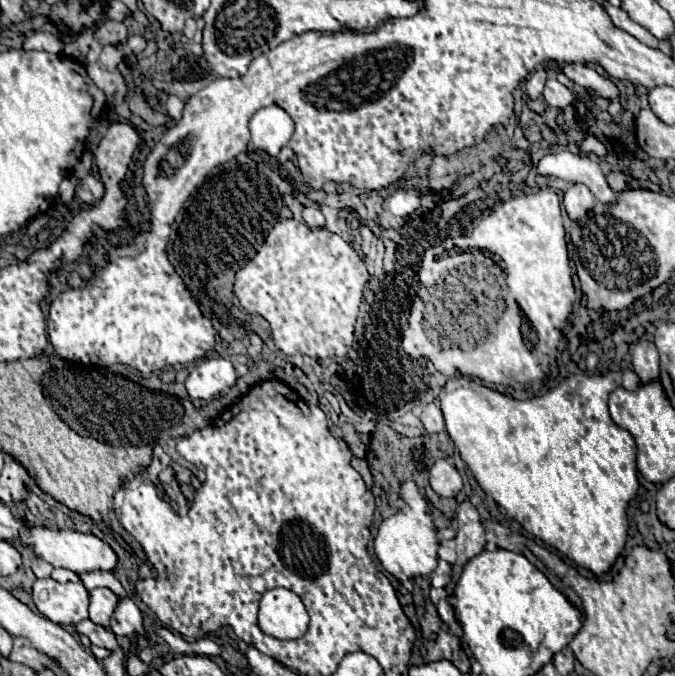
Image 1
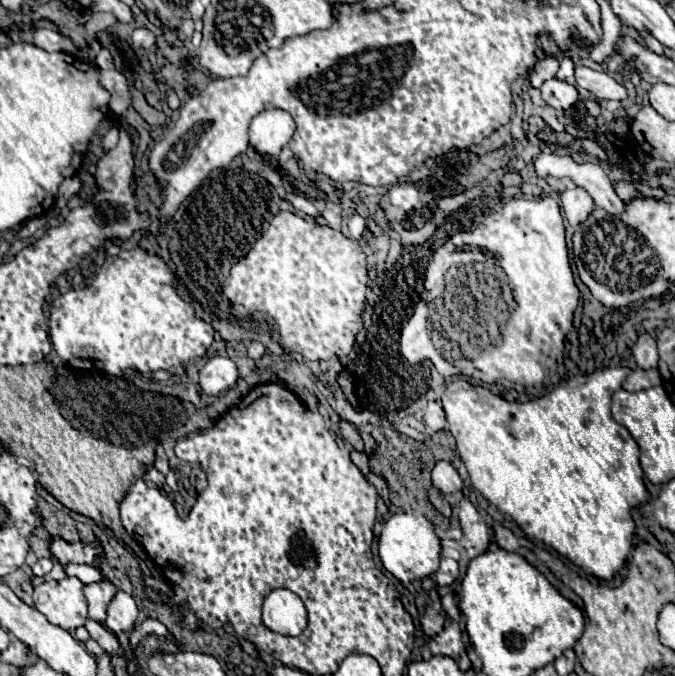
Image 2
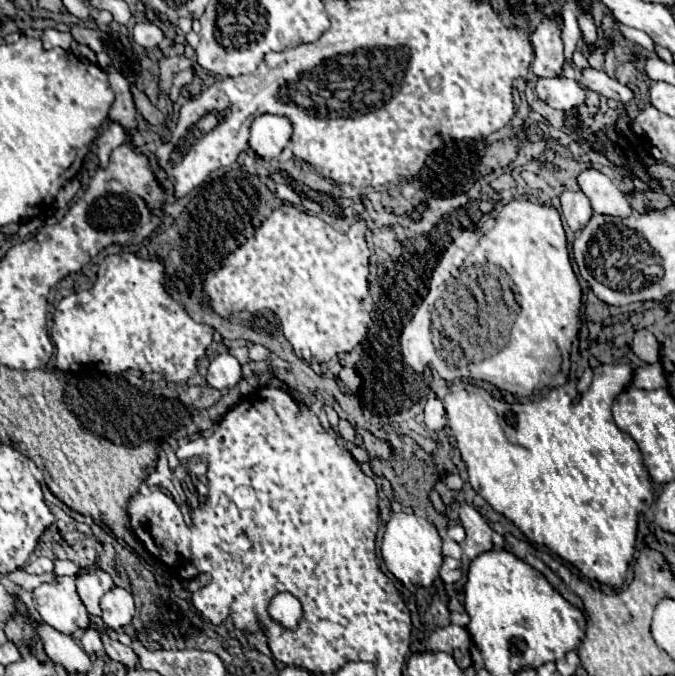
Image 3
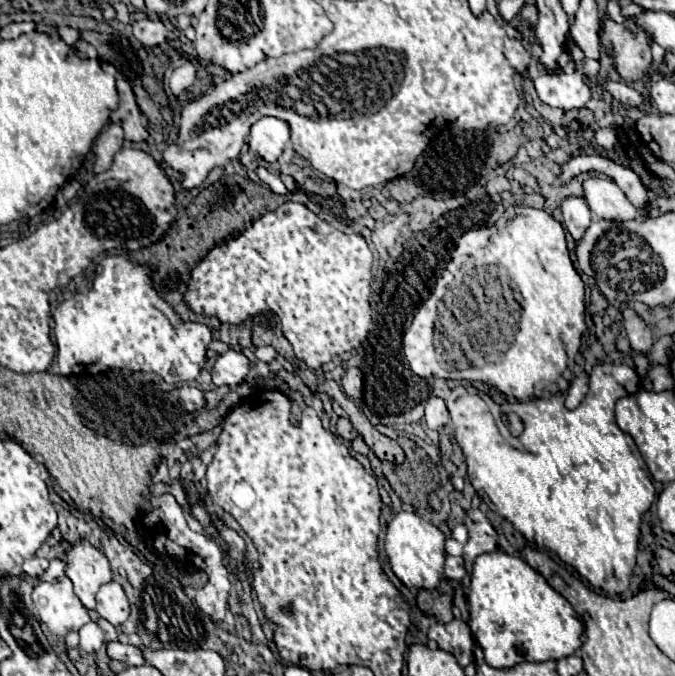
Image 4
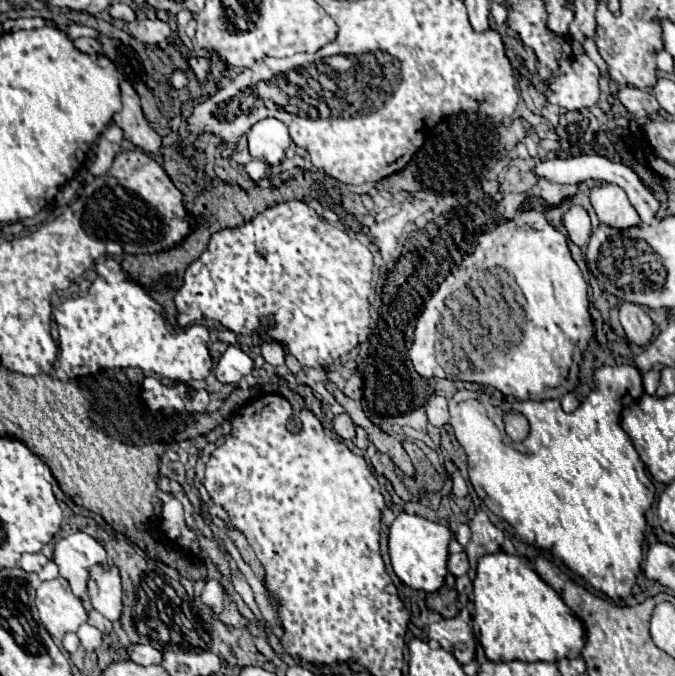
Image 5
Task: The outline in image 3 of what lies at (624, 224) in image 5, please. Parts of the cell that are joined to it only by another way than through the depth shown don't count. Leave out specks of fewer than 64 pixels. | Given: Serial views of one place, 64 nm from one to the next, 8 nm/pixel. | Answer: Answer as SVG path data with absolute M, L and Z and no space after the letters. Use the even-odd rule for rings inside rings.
M584 170L578 176L578 184L580 184L580 190L588 196L592 210L596 214L620 216L620 218L626 218L632 214L632 206L628 198L602 172Z

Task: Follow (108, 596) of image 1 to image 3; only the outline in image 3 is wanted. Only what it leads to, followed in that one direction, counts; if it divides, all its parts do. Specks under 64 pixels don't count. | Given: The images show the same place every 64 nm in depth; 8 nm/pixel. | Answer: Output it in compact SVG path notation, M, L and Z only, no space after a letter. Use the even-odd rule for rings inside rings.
M96 564L90 568L82 568L74 578L76 578L78 596L84 602L86 610L92 616L100 616L100 598L104 592L114 588L110 574Z

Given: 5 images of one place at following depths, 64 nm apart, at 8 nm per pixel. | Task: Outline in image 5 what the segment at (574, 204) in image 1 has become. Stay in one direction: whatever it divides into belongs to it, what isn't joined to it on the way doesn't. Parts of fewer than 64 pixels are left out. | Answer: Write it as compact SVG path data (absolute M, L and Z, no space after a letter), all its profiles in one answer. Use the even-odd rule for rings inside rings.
M572 206L564 216L564 228L568 232L568 238L576 246L584 248L588 244L588 240L590 240L590 218L588 218L584 208Z

